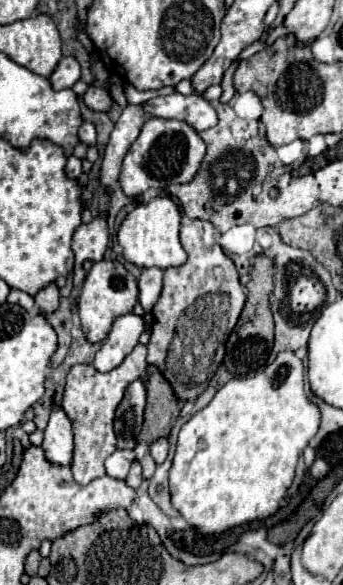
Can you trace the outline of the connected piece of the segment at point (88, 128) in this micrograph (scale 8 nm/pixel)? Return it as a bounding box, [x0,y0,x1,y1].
[79,122,95,146]

